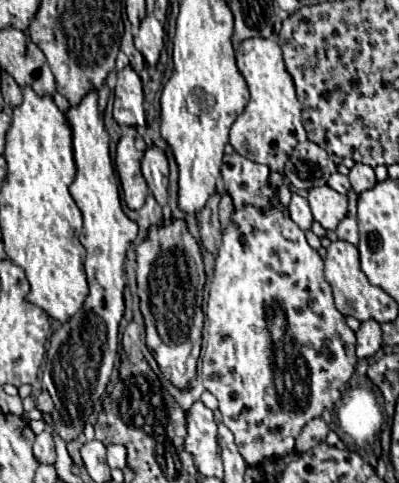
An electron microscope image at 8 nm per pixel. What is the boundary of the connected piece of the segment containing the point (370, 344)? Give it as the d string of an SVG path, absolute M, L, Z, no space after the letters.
M373 318L361 322L361 328L357 330L357 358L371 358L381 346L383 340L379 324Z

